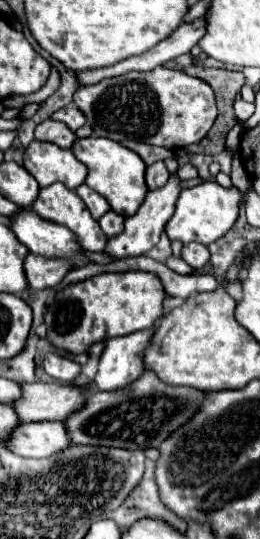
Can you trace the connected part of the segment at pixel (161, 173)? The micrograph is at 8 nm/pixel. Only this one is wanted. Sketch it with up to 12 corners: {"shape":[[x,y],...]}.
{"shape":[[162,161],[146,167],[148,191],[164,187],[170,173]]}

